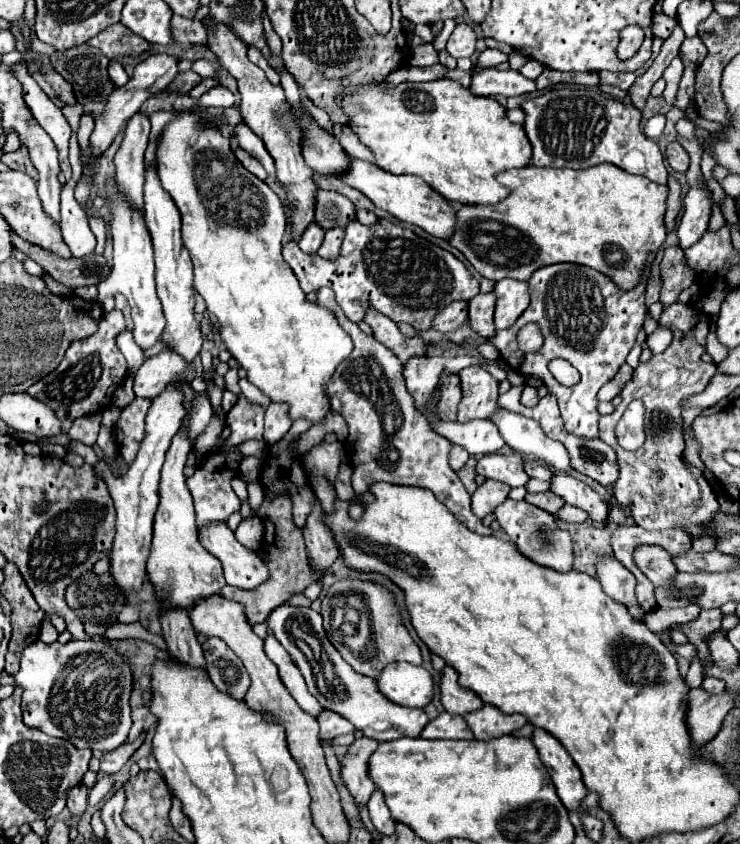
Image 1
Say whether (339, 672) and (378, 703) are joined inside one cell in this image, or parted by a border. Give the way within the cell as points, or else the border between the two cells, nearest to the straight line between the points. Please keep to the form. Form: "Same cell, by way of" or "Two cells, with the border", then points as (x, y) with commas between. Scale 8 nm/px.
Same cell, by way of (357, 690), (374, 704)

